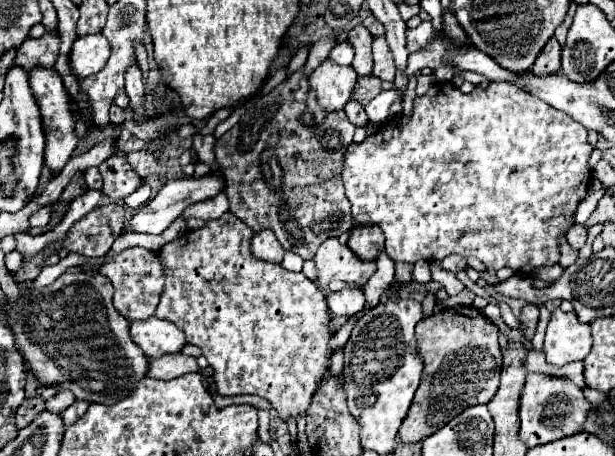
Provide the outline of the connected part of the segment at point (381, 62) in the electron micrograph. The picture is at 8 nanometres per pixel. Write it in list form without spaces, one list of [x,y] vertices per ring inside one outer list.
[[[384,36],[374,40],[372,52],[374,52],[374,76],[378,76],[380,80],[394,82],[396,66],[394,66],[394,58],[392,58],[392,52],[388,50],[388,44],[386,44]]]

